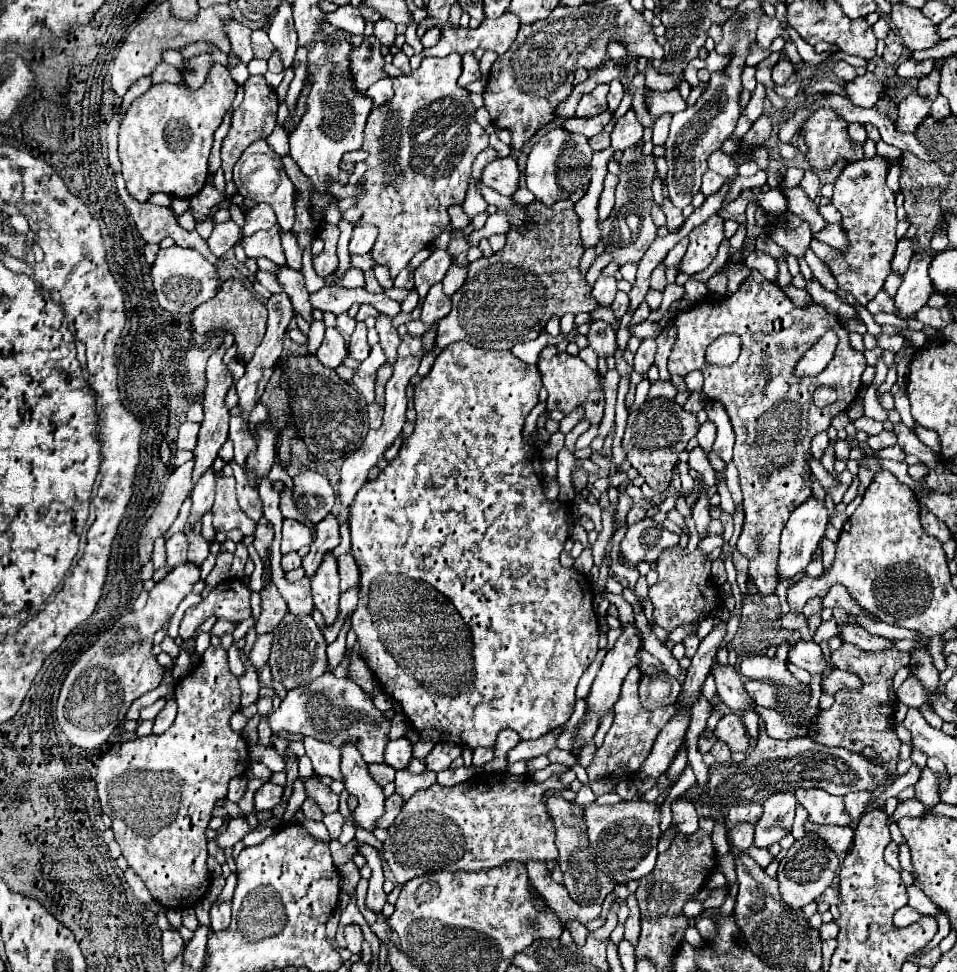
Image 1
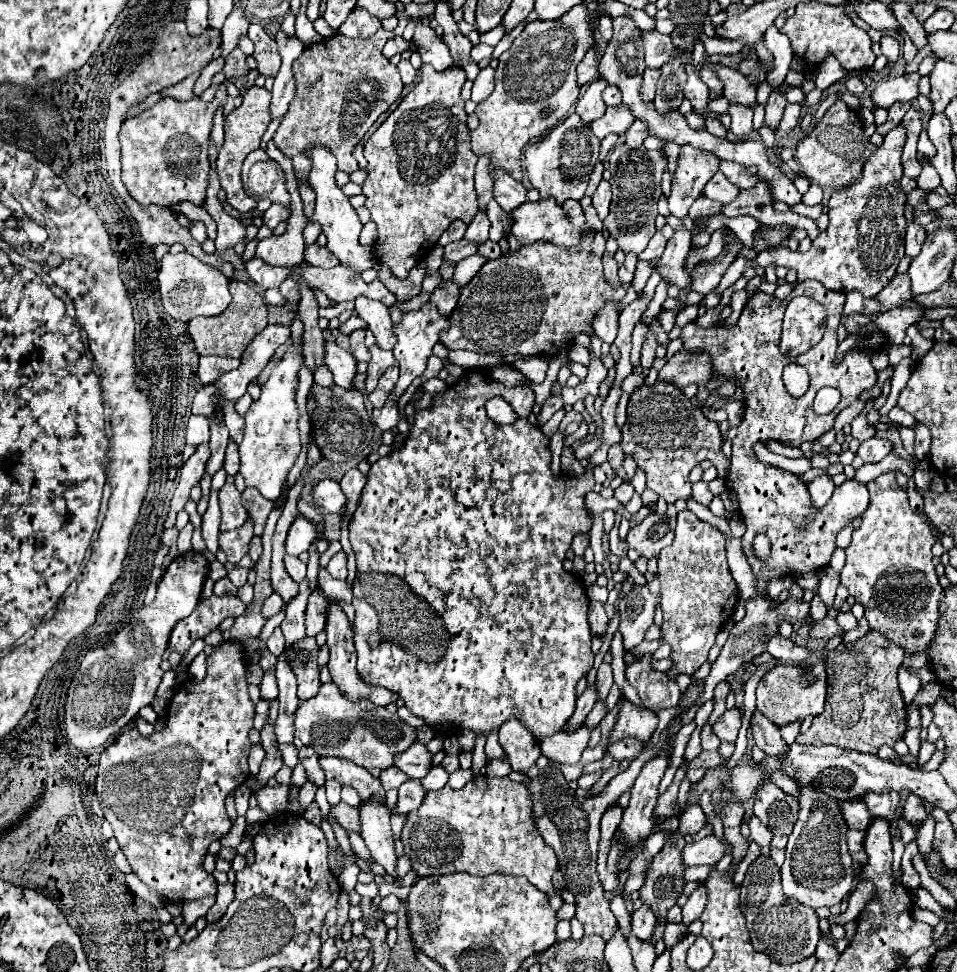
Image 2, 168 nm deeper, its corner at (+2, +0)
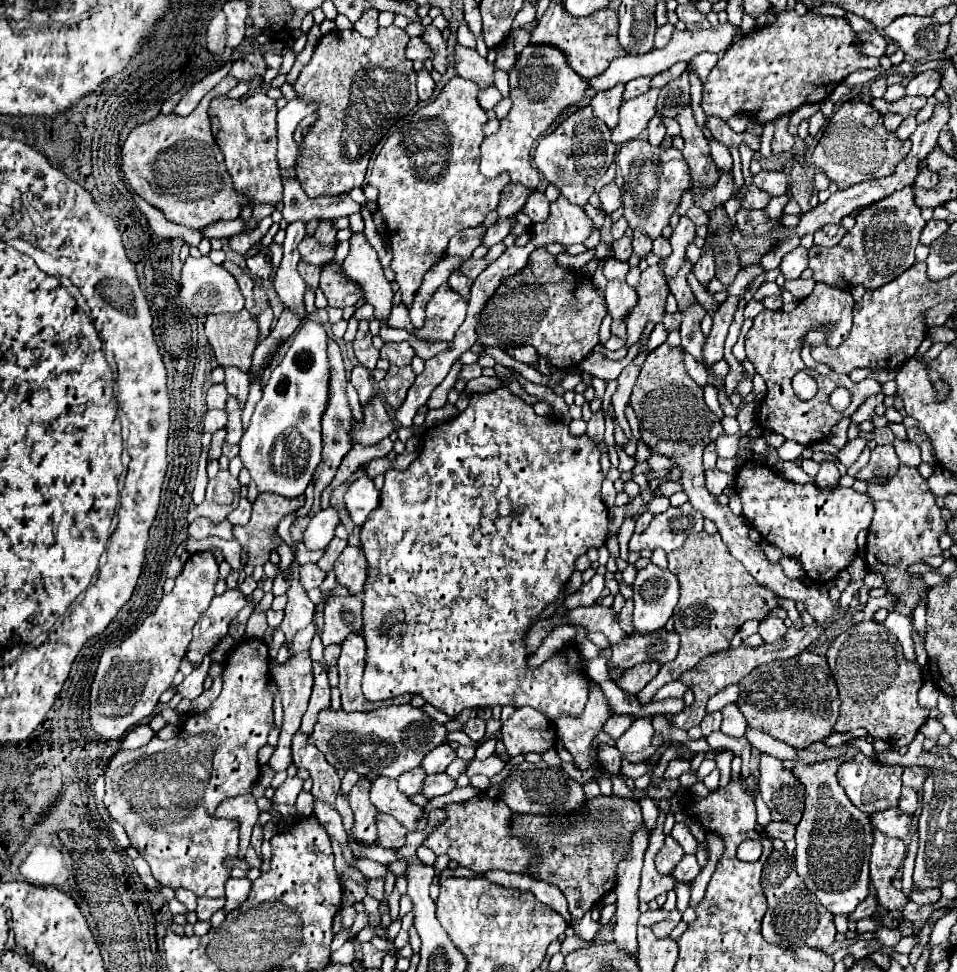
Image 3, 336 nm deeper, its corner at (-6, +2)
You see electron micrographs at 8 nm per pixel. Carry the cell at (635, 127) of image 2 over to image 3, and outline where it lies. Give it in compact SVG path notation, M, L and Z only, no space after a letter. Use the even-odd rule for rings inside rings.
M654 117L650 121L650 125L648 125L648 143L660 145L662 139L664 139L664 135L666 135L666 127L664 127L662 119L660 117Z

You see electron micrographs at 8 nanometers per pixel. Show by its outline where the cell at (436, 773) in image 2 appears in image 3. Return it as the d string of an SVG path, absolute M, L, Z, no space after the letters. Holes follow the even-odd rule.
M456 759L454 763L450 763L450 767L446 769L448 777L452 777L452 779L458 779L462 773L466 773L466 767L468 767L468 763L470 763L470 761L466 761L466 759Z

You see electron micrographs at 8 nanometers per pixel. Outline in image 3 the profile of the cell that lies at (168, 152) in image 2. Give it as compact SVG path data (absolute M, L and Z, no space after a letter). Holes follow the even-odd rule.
M228 75L228 83L222 79L188 117L160 113L148 123L132 129L122 145L122 171L130 187L152 207L158 207L172 223L202 231L216 221L238 219L242 209L250 205L250 199L234 189L222 151L218 149L208 123L210 101L236 85L238 81Z

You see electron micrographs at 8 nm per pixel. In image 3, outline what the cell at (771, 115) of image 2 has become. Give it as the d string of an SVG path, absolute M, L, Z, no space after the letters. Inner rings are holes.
M788 115L776 119L774 125L776 125L776 135L774 135L774 141L772 141L772 153L774 153L774 155L782 155L782 153L790 151L792 145L794 145L794 137L786 131Z

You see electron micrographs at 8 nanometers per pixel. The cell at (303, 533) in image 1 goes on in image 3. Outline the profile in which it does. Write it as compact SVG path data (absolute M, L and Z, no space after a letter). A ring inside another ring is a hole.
M334 507L318 511L304 531L306 547L310 551L326 549L328 543L334 539L334 531L338 525L340 525L340 517L338 517L338 511Z

